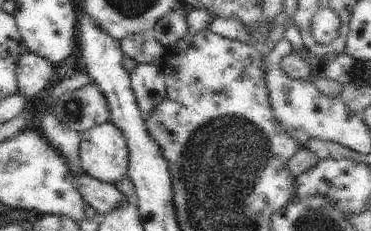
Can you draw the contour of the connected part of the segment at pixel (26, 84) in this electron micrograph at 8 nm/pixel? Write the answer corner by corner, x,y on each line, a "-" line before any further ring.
27,51
17,61
18,91
28,99
51,88
56,69
57,67
46,58

